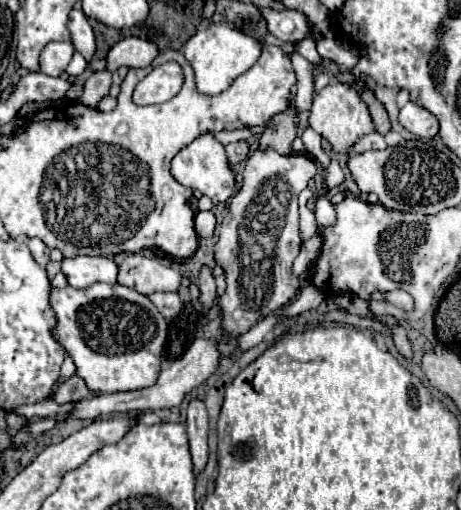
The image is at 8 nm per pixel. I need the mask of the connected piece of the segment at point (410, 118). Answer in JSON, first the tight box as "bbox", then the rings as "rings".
{"bbox":[400,102,438,138],"rings":[[[408,102],[400,110],[400,124],[418,138],[434,138],[438,134],[436,116],[414,102]]]}

